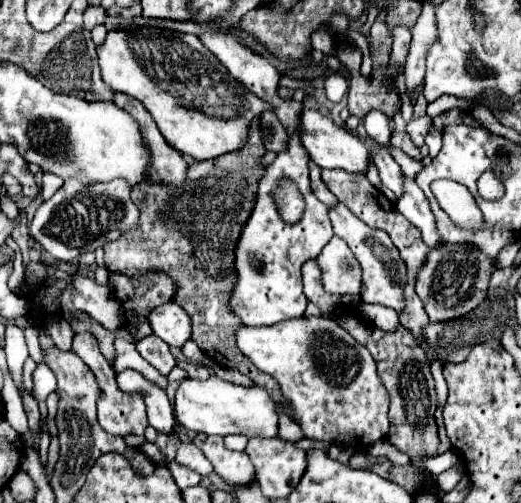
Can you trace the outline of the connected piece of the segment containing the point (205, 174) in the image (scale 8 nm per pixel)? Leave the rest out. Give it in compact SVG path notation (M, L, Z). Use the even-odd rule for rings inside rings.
M259 119L251 123L249 141L243 149L199 161L187 167L187 181L183 185L141 183L133 187L131 201L139 207L139 221L123 233L117 241L107 243L105 265L107 269L125 271L131 277L139 277L141 271L165 271L179 285L177 301L193 321L193 341L215 363L225 369L237 369L253 383L265 387L275 401L283 403L279 385L275 379L259 373L259 369L239 351L235 345L235 329L243 325L227 305L231 289L235 287L235 245L241 237L243 225L255 207L257 185L265 173L261 157L265 147L259 135Z

